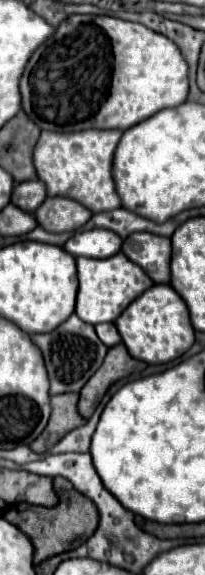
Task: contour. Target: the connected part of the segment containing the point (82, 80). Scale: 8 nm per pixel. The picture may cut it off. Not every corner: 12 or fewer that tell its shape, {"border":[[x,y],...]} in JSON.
{"border":[[69,16],[27,60],[41,128],[127,130],[185,102],[171,40]]}

